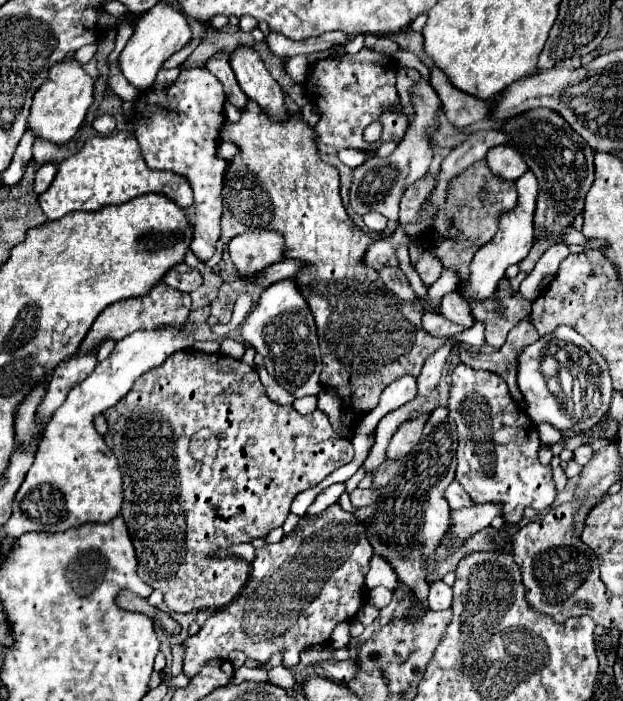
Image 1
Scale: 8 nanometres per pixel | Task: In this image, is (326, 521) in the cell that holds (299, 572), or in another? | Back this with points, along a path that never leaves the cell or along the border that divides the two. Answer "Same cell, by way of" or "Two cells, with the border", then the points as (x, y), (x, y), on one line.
Same cell, by way of (317, 526)

